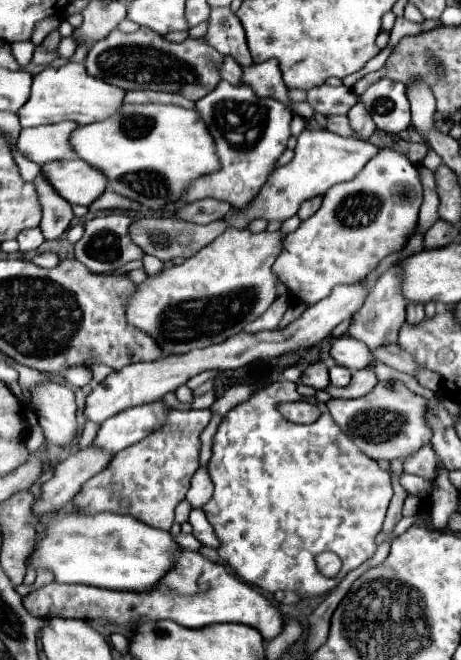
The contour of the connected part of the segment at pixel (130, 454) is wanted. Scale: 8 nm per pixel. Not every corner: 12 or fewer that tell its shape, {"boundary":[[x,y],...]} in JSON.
{"boundary":[[172,409],[74,497],[170,531],[210,409]]}

